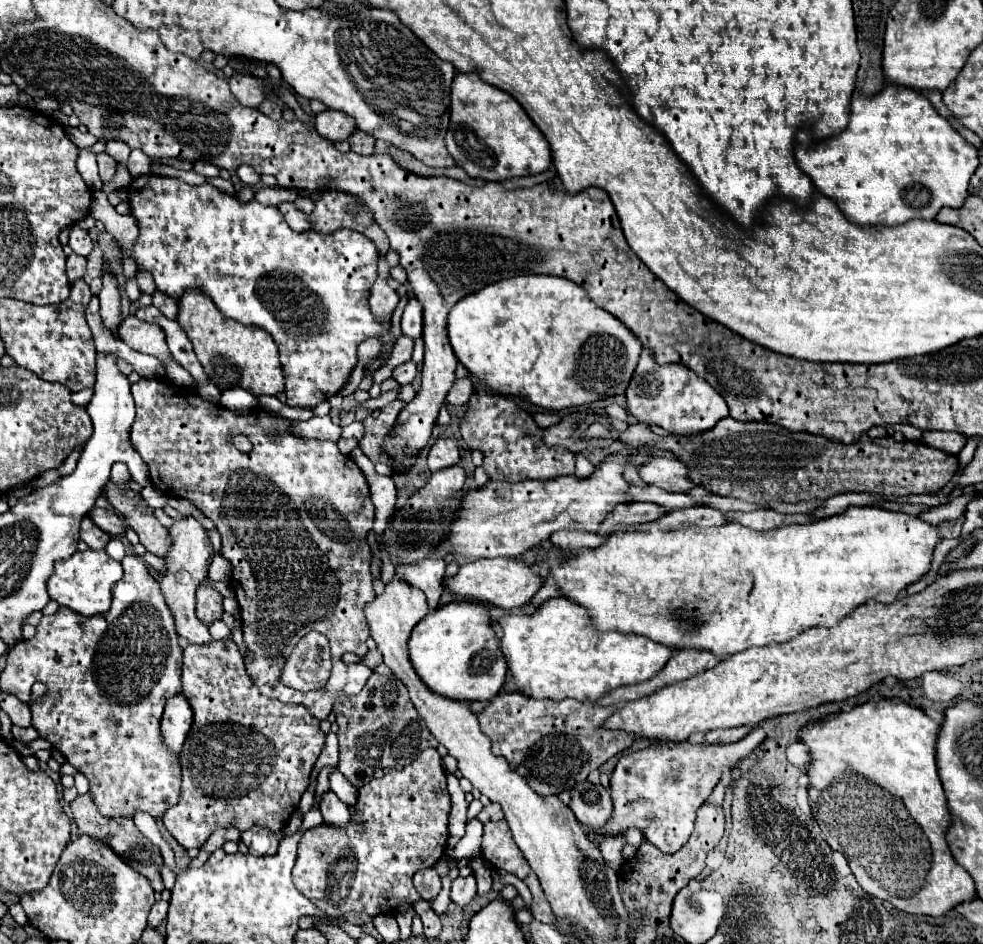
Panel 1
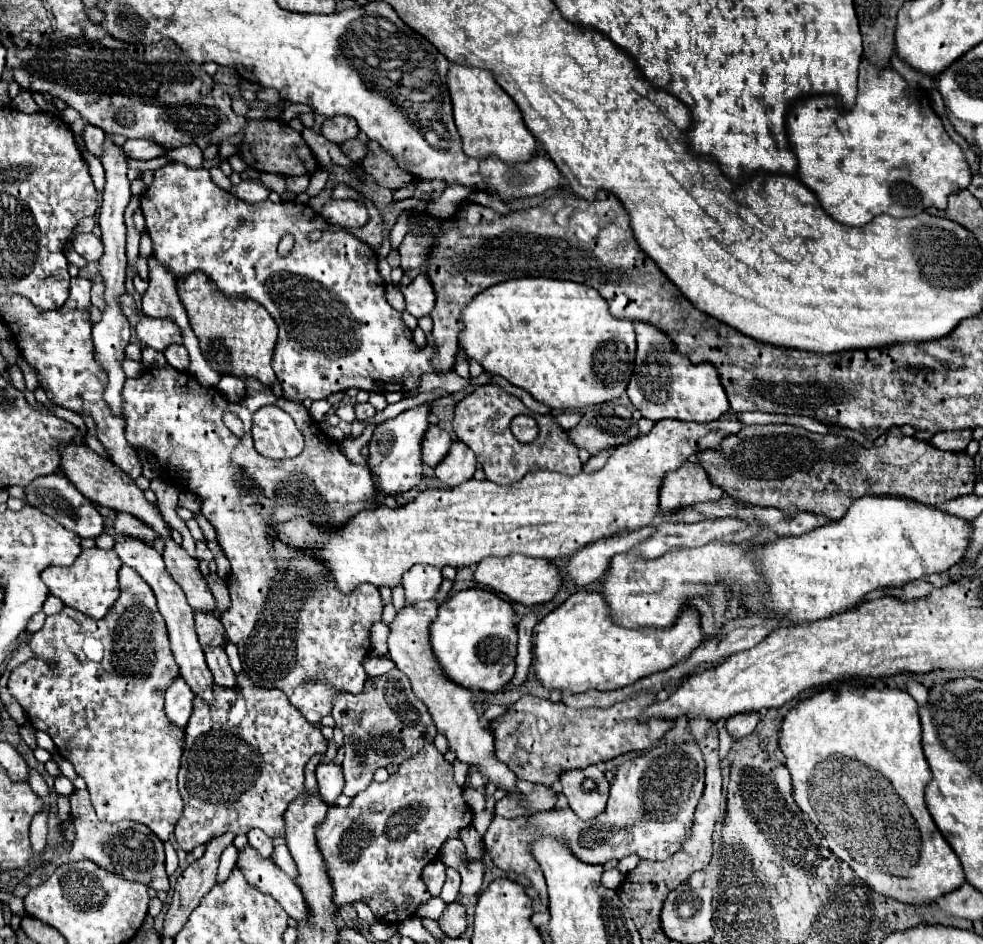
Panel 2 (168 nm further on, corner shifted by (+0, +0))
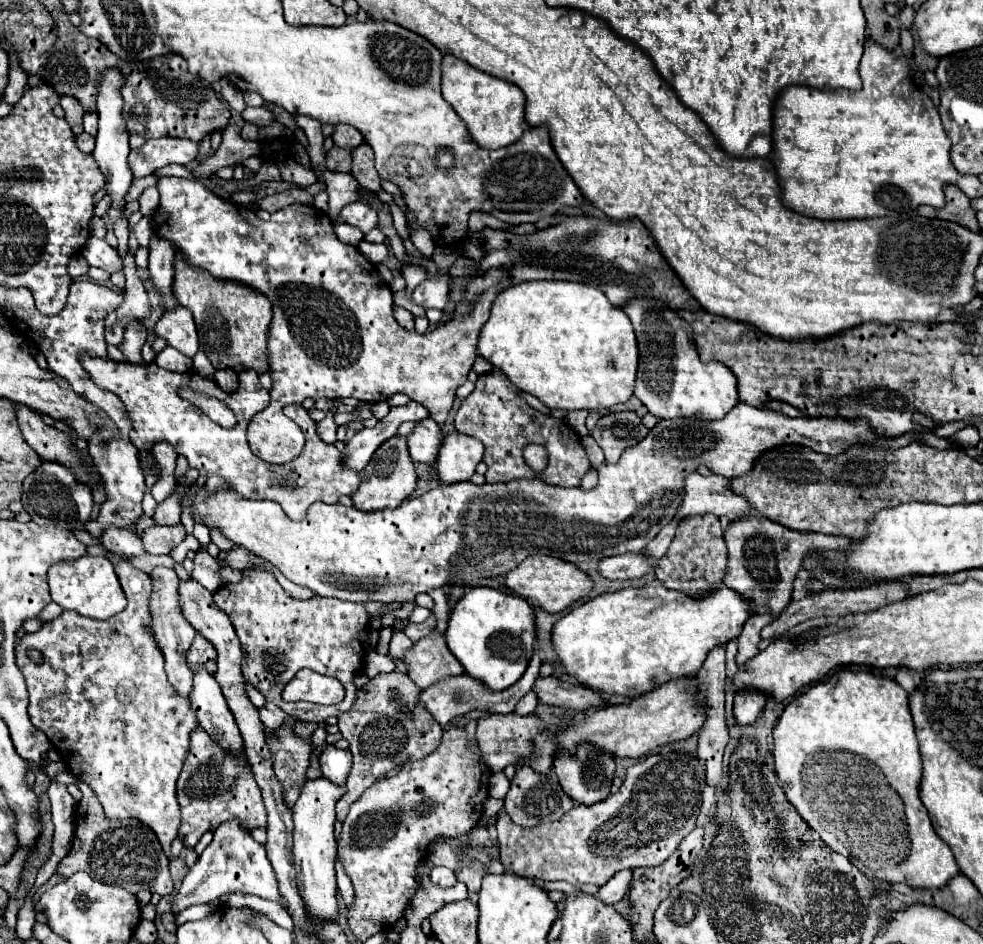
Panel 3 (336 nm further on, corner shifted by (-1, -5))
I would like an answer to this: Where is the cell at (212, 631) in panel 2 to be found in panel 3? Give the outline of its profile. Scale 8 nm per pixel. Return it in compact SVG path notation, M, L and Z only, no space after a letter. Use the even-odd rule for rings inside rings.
M195 636L191 648L189 648L189 656L187 656L189 668L193 670L195 666L203 666L205 670L209 670L211 674L217 668L217 656L215 656L215 648L211 642L207 642L207 638L203 636Z

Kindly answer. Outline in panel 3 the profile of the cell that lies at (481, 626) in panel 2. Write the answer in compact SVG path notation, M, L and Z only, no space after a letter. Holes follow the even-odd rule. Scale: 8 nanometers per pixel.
M483 586L469 588L449 614L445 642L465 668L465 674L481 680L491 690L505 690L523 676L529 664L535 642L533 608L513 594Z

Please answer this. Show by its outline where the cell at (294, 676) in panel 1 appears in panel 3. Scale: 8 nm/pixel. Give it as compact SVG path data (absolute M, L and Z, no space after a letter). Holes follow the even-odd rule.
M401 672L379 674L371 678L361 690L349 712L339 716L341 736L349 742L353 754L353 770L347 778L347 790L337 802L337 818L343 820L349 806L381 776L403 766L411 760L421 760L431 754L443 736L441 726L435 718L419 704L419 688L415 682Z

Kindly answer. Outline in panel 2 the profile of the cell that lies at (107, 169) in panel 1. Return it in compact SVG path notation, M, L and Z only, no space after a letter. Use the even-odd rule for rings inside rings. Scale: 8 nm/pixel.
M86 123L82 137L86 141L86 149L90 153L94 153L96 157L100 157L100 153L102 153L102 141L104 141L104 131L94 127L94 125L90 125L90 123Z

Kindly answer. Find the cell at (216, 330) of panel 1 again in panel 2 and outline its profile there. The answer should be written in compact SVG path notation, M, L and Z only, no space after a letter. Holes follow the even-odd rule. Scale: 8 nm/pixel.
M194 271L186 277L180 277L178 279L178 295L180 295L182 305L188 311L190 325L192 325L198 341L200 341L202 355L206 357L210 367L214 367L220 375L234 375L240 379L254 377L254 379L262 381L264 385L272 385L276 381L276 375L272 371L270 361L272 361L272 351L276 345L278 327L276 327L276 321L270 317L270 313L260 303L256 303L252 299L230 299L230 297L226 297L222 291L218 291L218 287L214 287L214 281L208 279L208 275L202 271Z

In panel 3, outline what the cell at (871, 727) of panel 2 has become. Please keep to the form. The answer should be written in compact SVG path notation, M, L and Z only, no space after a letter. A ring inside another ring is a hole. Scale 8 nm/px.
M841 670L835 672L829 680L819 682L811 686L807 692L799 694L781 714L775 730L773 730L773 748L775 748L775 772L779 778L785 782L785 794L789 802L797 808L801 818L819 832L821 840L833 850L849 858L853 866L859 868L869 880L879 880L885 884L907 884L909 888L943 888L949 884L951 878L959 874L957 862L953 858L951 848L935 834L931 820L927 816L927 810L919 798L919 784L923 776L921 768L921 756L917 748L917 738L915 738L915 724L911 722L911 710L909 710L909 694L889 678L875 676L871 672L851 672L851 670Z

